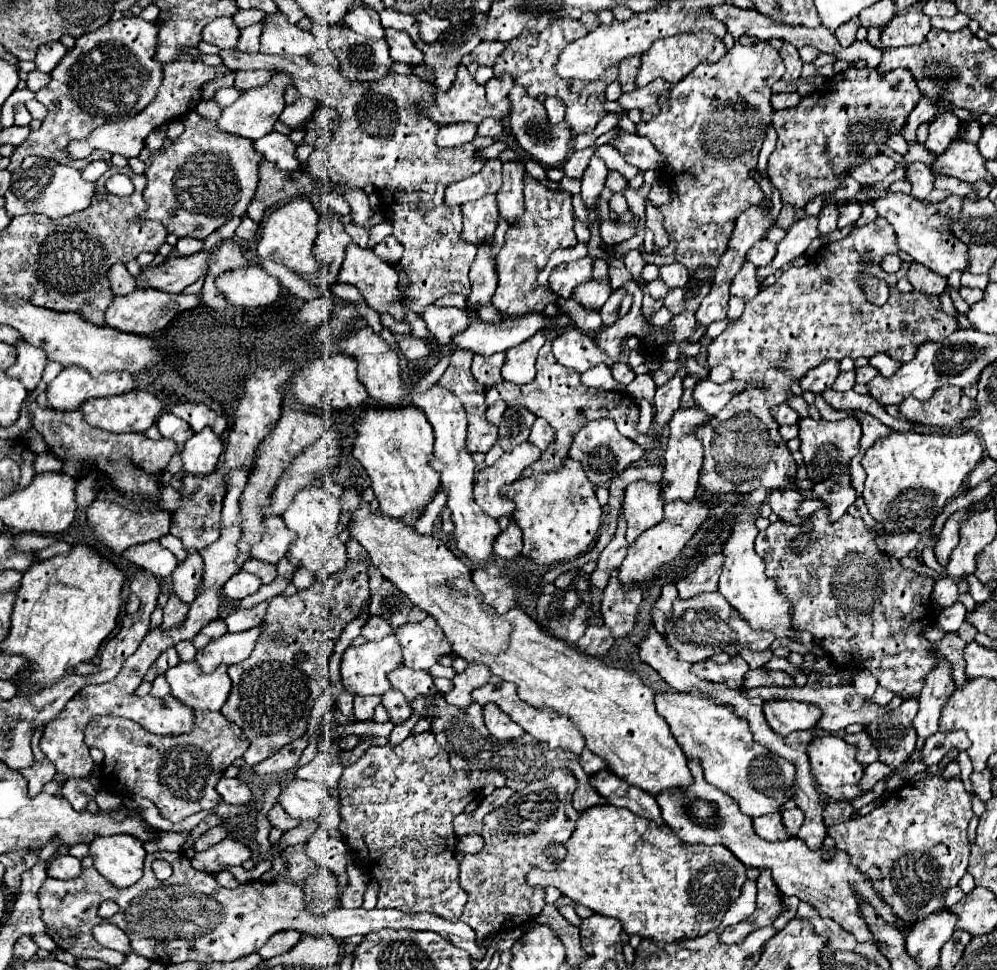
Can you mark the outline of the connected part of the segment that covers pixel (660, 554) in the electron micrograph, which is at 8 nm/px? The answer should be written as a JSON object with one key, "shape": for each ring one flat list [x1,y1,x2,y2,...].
{"shape":[[695,498,695,502,669,502,665,504,665,516,663,520,653,526,651,530,643,532,627,550,627,558,619,566,619,580,623,584,641,584,641,580,653,578,655,570,659,570,663,564,671,562,683,546,693,538,693,534,711,518,711,508,707,502]]}

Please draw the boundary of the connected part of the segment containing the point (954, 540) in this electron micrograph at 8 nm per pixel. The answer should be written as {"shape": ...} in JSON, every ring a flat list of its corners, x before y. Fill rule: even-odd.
{"shape":[[955,512,947,518,941,534,939,534,939,542,935,546,935,558,941,566,947,566,949,562,949,554,951,550,959,544,959,524,961,520,967,516,967,512]]}

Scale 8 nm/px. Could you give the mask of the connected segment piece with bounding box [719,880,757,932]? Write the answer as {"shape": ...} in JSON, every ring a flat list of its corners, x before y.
{"shape":[[747,880,747,882,743,884,743,892,741,892,741,896,731,904,731,908,727,910,727,914,723,916,723,922,719,924,719,930,723,932,725,926,737,924,737,922,745,920,747,916,751,916,753,910,756,908,756,896,756,882,753,880]]}

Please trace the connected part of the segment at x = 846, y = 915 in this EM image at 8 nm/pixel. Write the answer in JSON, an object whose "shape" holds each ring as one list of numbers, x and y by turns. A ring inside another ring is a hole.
{"shape":[[687,758,687,764,689,764,689,770,693,774,693,784,683,788,683,790,663,790,663,794,659,794,657,804,663,812,663,820,667,826,671,826,671,830,675,830,675,834,687,842,687,844,707,844,707,846,715,846,715,844,723,844,727,846,745,866,749,868,767,868,773,872,773,880,777,882,779,890,783,892,783,896,797,896,801,902,807,902,811,904,821,918,831,918,835,922,839,922,847,932,851,932,859,942,865,942,865,940,871,940,873,934,869,932,867,924,863,922,863,918,859,916,859,902,857,898,863,896,869,900,869,904,877,910,877,914,889,922,889,924,895,924,899,930,903,930,903,934,909,932,909,926,897,918,891,908,881,902,871,886,871,882,859,872,857,866,853,866,847,858,847,854,843,854,841,850,833,850,833,860,825,862,823,860,823,854,825,850,809,850,807,844,799,838,789,838,789,840,783,840,783,842,767,842,763,838,759,838,753,830,753,824,751,824,751,818,745,816,741,810,739,810,739,804,723,794,721,790,717,790,715,786,707,784,705,778,703,778,703,768,701,768,701,762,697,758],[695,800,703,800,703,802,713,802,715,804,715,810,717,810,717,816,721,818,719,824,715,826,703,826,699,822,695,822,691,816,687,816,687,806]]}

